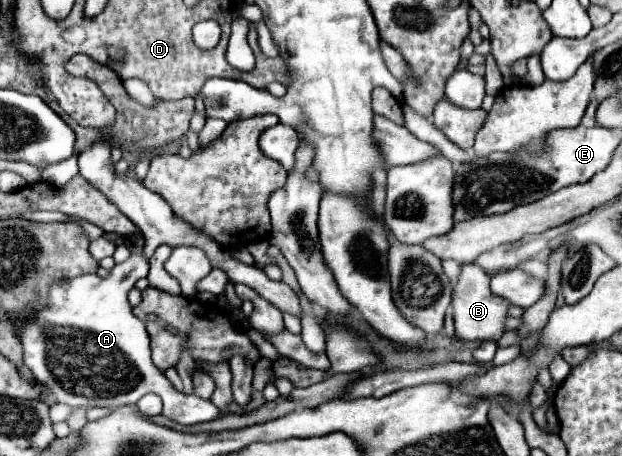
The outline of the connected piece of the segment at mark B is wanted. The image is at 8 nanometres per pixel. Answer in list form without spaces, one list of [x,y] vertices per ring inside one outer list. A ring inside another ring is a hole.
[[[468,263],[462,265],[460,279],[454,287],[452,295],[454,305],[454,323],[456,323],[456,335],[466,341],[498,341],[502,333],[506,331],[506,317],[510,303],[490,291],[490,277],[476,265]]]

